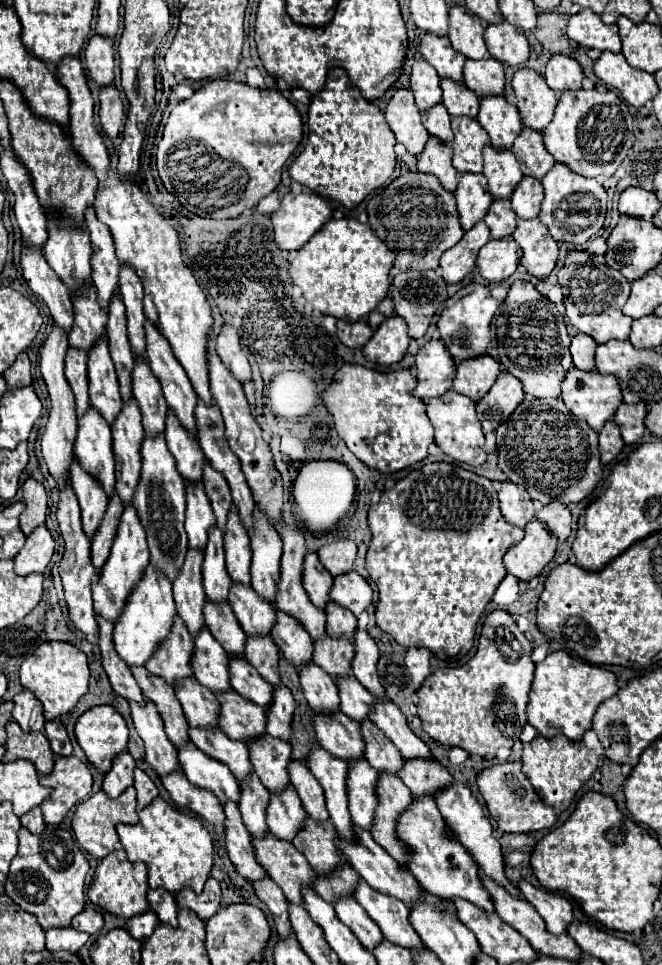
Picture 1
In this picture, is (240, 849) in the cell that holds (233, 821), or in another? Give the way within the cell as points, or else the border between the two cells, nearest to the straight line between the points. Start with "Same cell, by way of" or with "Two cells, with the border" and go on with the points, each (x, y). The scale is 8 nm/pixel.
Same cell, by way of (242, 834)

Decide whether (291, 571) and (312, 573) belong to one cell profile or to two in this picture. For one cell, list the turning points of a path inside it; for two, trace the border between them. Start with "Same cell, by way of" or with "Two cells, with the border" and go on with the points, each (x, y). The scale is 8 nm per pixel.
Two cells, with the border (308, 551), (303, 565), (303, 587), (309, 599), (315, 604), (315, 607), (324, 610)

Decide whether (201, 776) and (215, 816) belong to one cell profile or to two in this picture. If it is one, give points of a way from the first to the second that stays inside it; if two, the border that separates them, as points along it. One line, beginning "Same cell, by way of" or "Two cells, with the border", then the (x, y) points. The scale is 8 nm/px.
Two cells, with the border (181, 770), (193, 785), (212, 791), (212, 794), (215, 794), (222, 804)

